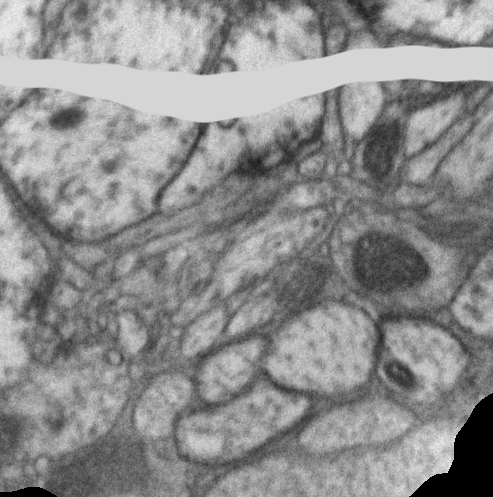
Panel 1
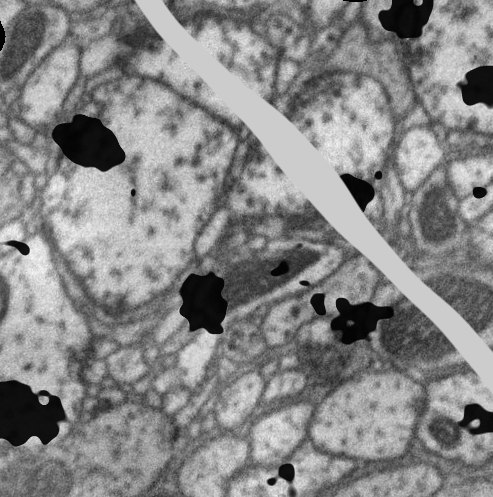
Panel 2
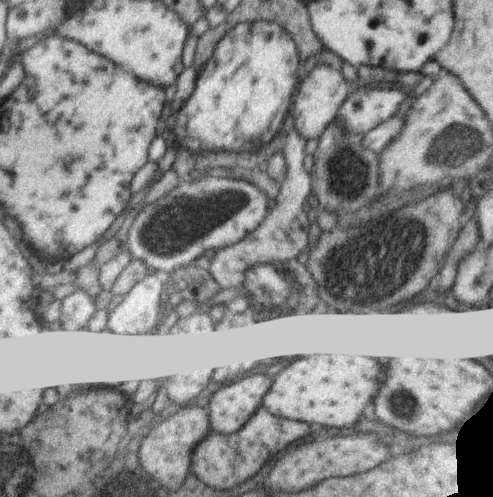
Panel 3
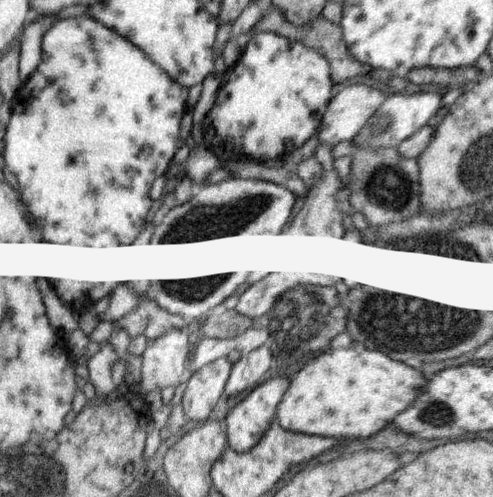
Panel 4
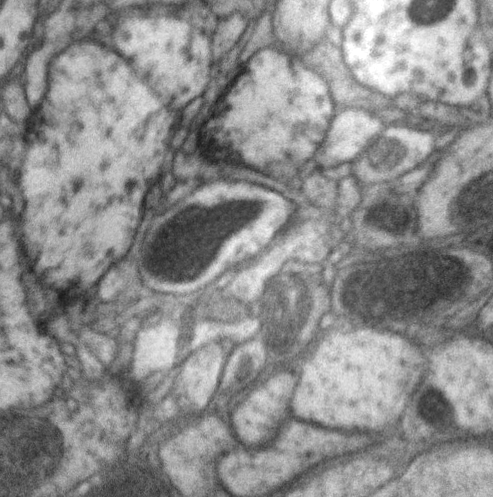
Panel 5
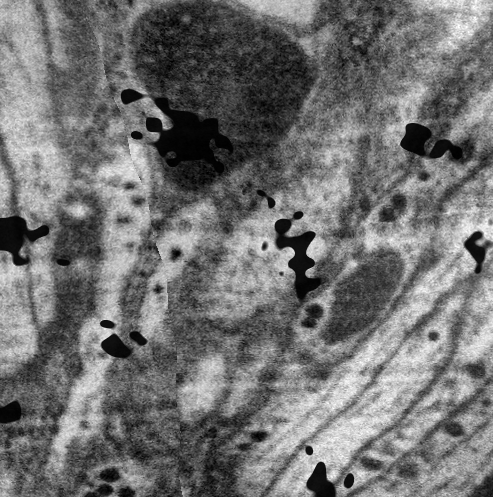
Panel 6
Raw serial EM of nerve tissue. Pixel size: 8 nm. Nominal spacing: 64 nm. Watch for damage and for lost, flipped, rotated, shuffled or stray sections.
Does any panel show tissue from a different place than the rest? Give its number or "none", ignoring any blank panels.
6

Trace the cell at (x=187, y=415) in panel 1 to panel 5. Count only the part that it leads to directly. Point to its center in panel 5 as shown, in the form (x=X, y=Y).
(x=246, y=476)

